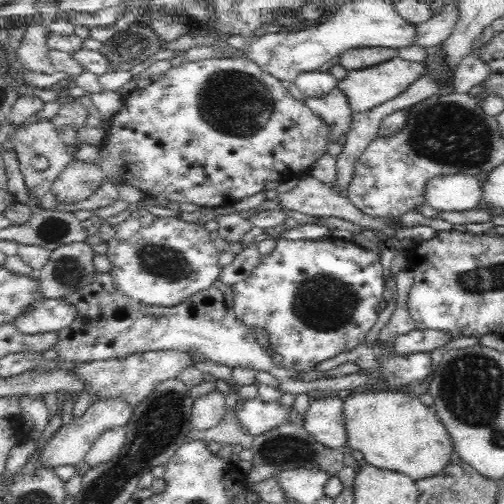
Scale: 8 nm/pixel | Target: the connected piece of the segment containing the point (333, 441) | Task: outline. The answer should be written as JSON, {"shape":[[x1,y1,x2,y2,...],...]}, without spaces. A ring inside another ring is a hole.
{"shape":[[340,398,311,400,301,426,318,442,333,449,342,449,346,446,342,406,343,400]]}

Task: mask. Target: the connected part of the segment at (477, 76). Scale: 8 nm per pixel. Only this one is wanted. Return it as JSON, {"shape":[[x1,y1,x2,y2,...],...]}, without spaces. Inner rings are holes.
{"shape":[[471,50,455,68,451,92,468,93,476,84,482,84,486,76,492,74,492,68,482,61,476,51]]}

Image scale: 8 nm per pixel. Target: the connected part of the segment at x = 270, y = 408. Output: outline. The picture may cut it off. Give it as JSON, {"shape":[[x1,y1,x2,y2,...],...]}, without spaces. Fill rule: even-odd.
{"shape":[[259,397,254,399,238,398,234,406,234,413,244,427,253,437,268,432,278,425,286,422,290,407,281,402,263,402]]}

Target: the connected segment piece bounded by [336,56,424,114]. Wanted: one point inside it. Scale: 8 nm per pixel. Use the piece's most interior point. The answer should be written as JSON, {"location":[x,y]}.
{"location":[365,88]}

